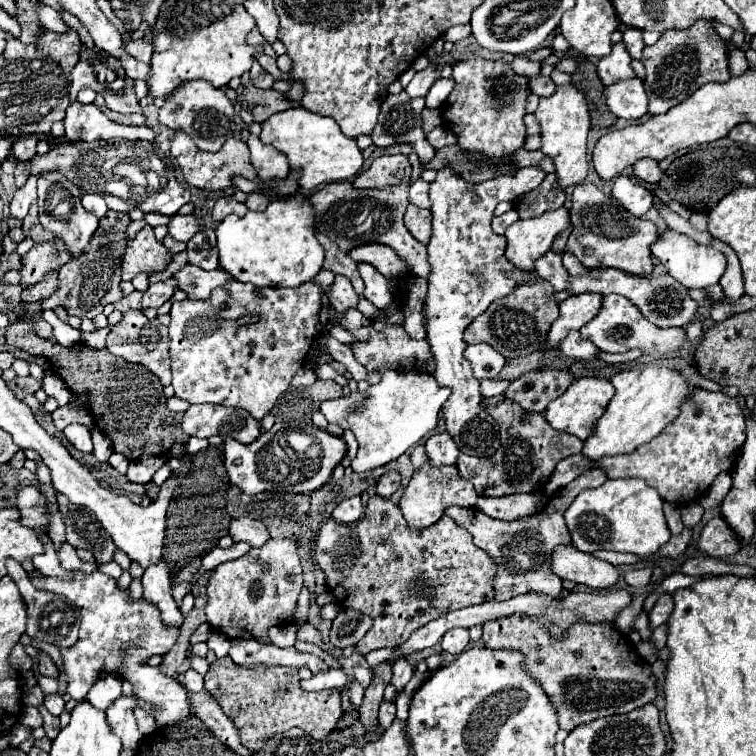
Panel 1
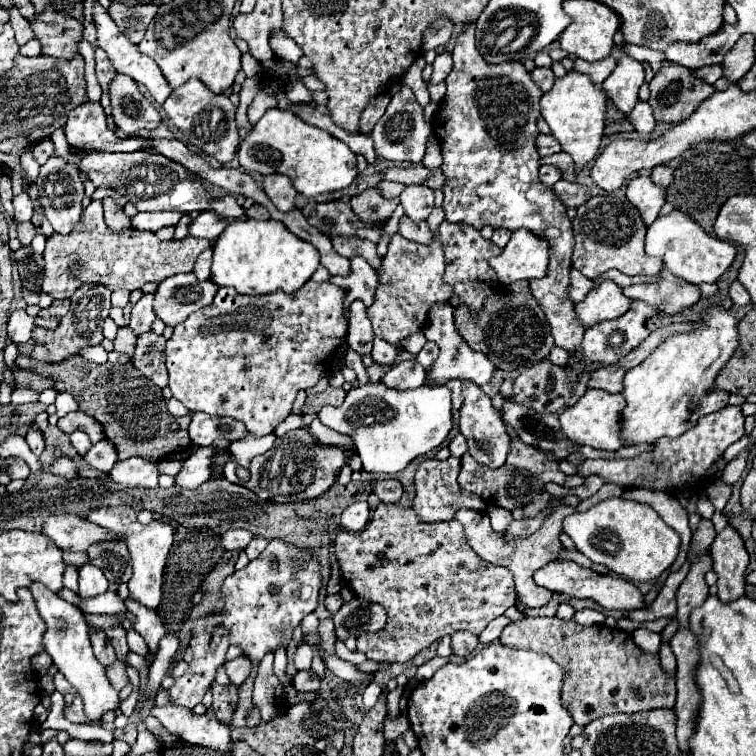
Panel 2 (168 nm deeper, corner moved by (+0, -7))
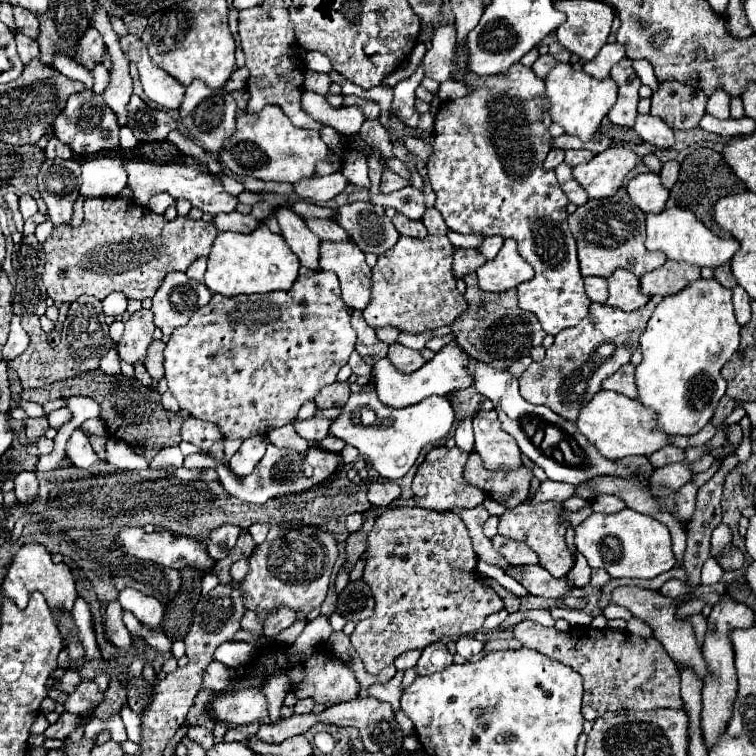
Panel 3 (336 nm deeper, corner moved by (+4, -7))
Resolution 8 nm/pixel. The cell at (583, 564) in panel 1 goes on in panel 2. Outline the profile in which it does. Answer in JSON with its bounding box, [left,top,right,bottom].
[535,561,645,611]

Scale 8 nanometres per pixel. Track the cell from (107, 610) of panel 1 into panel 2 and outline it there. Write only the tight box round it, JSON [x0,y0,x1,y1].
[151,689,231,755]

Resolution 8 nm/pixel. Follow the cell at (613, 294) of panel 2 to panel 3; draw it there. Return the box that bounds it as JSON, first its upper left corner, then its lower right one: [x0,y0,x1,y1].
[605,269,649,311]

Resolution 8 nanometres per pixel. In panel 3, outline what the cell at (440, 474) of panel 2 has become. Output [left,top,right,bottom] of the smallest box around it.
[413,447,485,511]

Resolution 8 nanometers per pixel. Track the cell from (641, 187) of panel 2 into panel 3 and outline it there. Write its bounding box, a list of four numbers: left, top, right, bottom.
[627,171,669,213]

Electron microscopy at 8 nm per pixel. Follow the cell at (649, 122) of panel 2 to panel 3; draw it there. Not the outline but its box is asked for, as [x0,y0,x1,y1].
[633,115,675,147]

